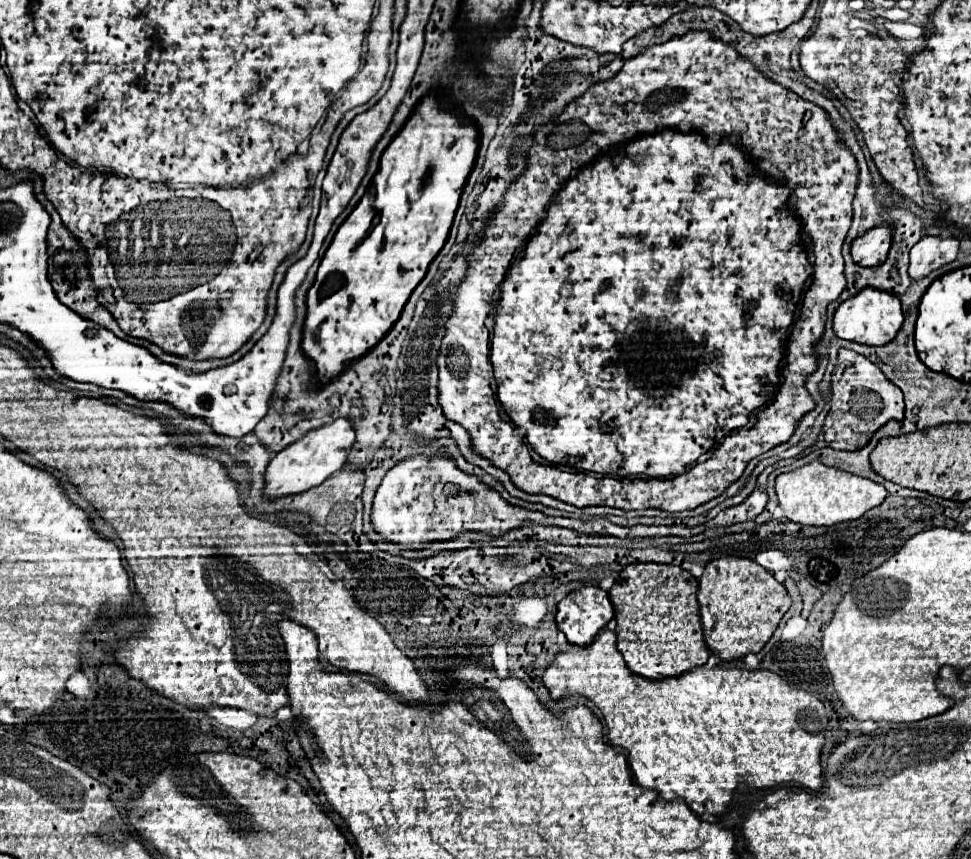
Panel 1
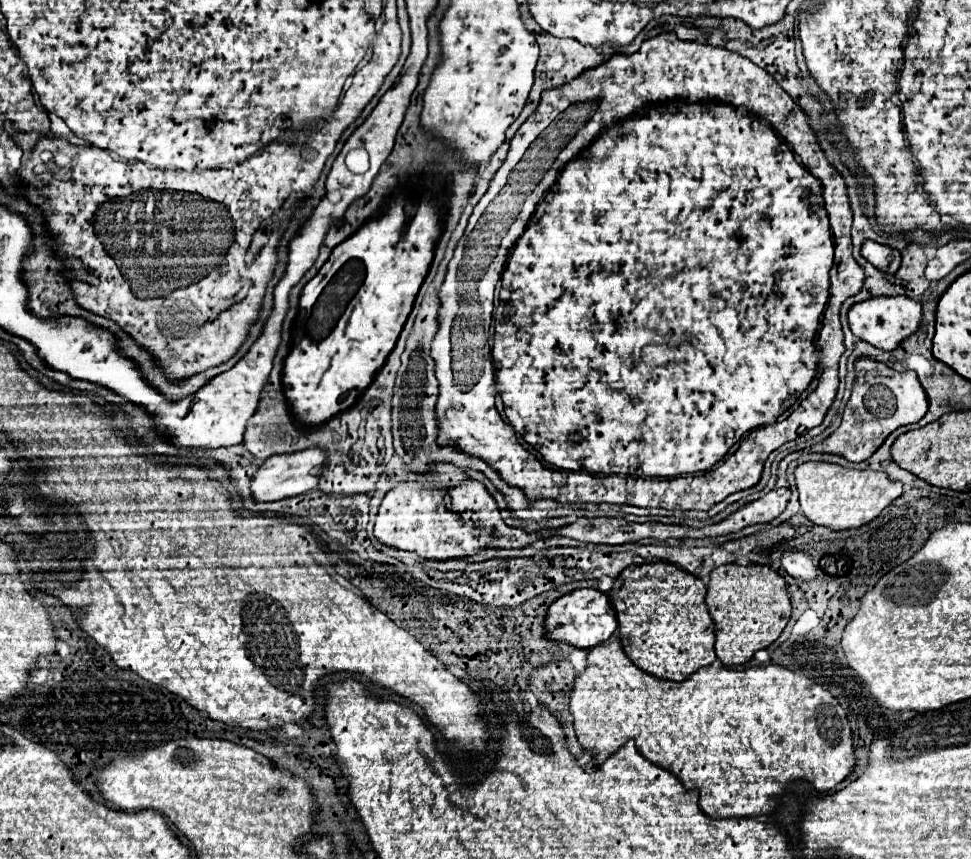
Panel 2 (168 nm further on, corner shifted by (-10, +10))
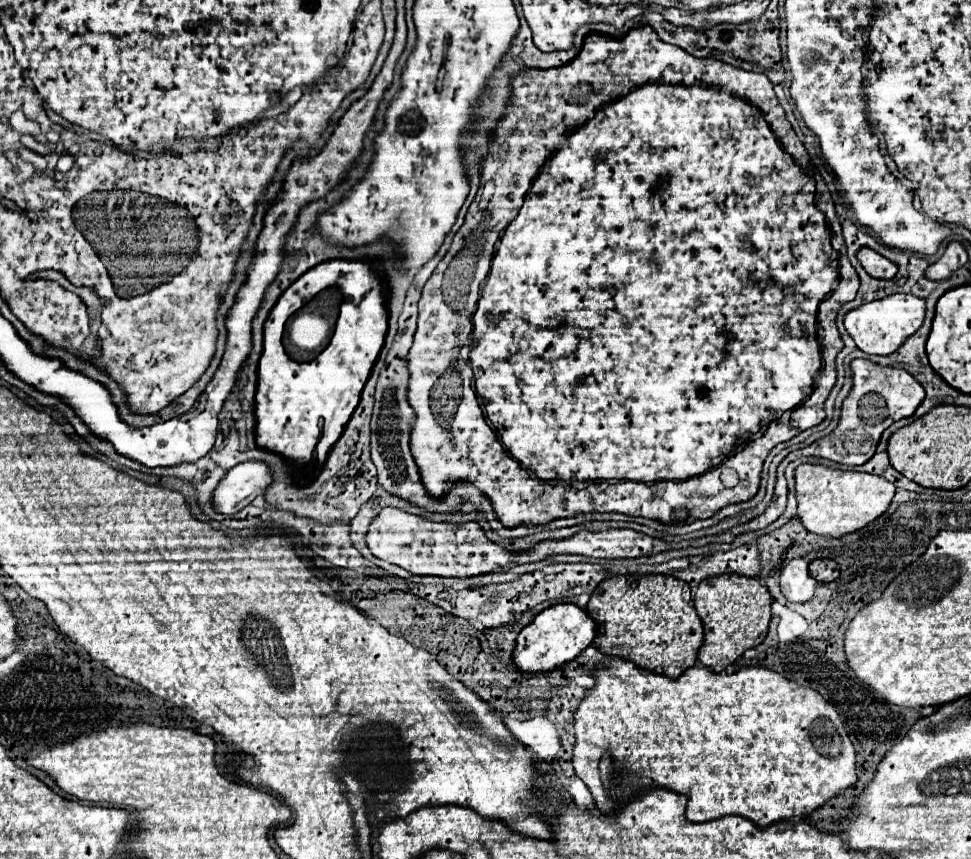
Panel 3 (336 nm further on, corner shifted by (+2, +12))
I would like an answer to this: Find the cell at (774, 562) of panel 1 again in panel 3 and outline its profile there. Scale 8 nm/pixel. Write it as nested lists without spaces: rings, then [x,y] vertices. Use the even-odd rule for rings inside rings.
[[[804,558],[786,560],[780,568],[780,590],[790,602],[806,602],[812,598],[818,582],[808,572]]]

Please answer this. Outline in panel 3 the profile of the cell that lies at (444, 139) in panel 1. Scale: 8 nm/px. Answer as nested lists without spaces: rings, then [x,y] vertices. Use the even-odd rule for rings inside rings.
[[[334,258],[320,262],[308,274],[302,274],[278,300],[268,316],[264,330],[264,352],[258,366],[258,390],[256,390],[256,432],[258,442],[266,450],[276,450],[290,458],[304,476],[298,482],[310,482],[328,450],[340,438],[348,418],[360,402],[362,388],[368,374],[384,346],[388,332],[388,288],[374,260],[344,260]],[[318,292],[330,294],[330,304],[340,304],[338,320],[328,346],[310,362],[296,362],[288,356],[282,336],[284,326],[292,312],[298,312]]]

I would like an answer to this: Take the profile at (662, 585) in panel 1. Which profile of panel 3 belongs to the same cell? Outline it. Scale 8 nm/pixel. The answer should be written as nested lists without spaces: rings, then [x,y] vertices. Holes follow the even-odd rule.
[[[668,574],[608,576],[592,592],[586,610],[598,626],[594,644],[606,656],[620,656],[624,660],[632,660],[638,668],[644,668],[644,670],[650,670],[654,674],[662,674],[668,678],[678,678],[686,668],[694,666],[698,660],[698,650],[704,642],[702,622],[698,614],[694,612],[690,586],[684,580],[678,580]]]

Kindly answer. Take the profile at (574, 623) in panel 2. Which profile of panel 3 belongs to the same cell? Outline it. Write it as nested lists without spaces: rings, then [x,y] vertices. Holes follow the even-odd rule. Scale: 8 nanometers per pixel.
[[[558,602],[536,614],[536,618],[518,634],[514,662],[522,672],[550,672],[564,662],[574,660],[596,636],[596,622],[588,612],[572,602]]]

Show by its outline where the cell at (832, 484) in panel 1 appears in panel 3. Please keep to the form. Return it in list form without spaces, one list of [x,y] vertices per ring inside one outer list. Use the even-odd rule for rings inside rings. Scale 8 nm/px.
[[[802,464],[794,470],[796,480],[796,500],[798,500],[798,518],[804,528],[828,536],[840,538],[848,532],[860,530],[868,522],[876,520],[884,510],[888,510],[896,486],[882,476],[854,470],[838,470],[820,464]]]

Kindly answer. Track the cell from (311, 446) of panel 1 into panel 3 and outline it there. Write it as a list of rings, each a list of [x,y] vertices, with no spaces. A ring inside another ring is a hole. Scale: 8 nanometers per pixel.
[[[248,460],[236,464],[214,490],[214,508],[220,514],[236,514],[272,484],[272,470],[266,462]]]

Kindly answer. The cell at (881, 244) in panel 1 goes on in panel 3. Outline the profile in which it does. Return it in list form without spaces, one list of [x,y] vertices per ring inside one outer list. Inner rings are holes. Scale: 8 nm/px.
[[[860,248],[858,250],[858,260],[864,266],[864,270],[872,276],[872,278],[894,278],[896,274],[896,264],[892,264],[888,258],[884,258],[878,252],[872,252],[870,248]]]

